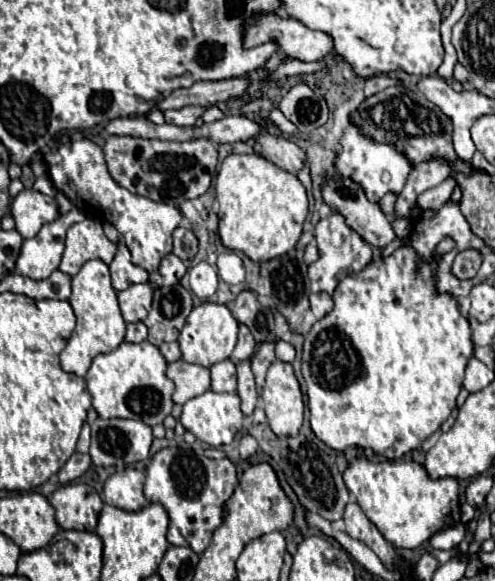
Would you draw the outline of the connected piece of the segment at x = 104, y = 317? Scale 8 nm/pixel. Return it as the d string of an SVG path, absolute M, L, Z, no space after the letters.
M101 259L87 261L81 271L73 277L73 293L69 297L69 303L77 317L77 327L71 333L65 349L61 351L61 369L67 373L73 373L77 377L85 377L91 361L99 353L109 353L111 349L119 347L125 341L125 319L119 309L117 291L111 285L109 267Z

